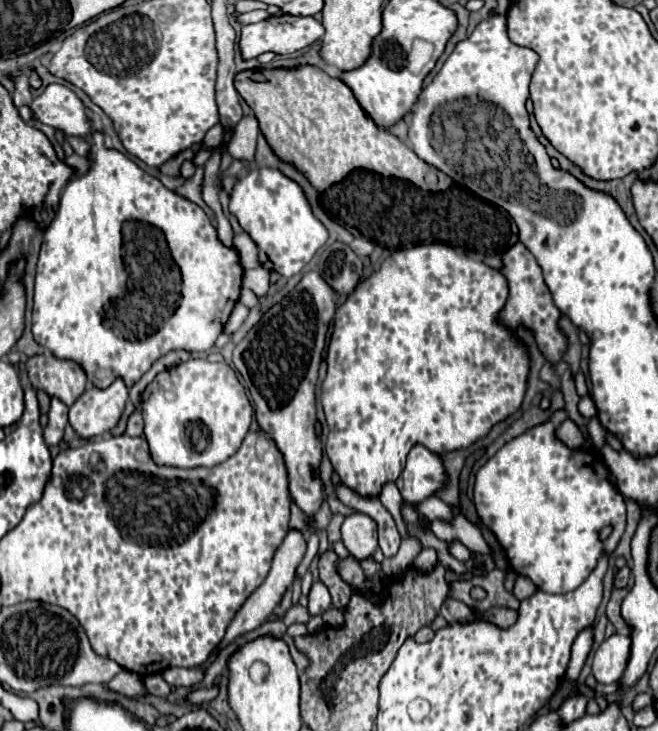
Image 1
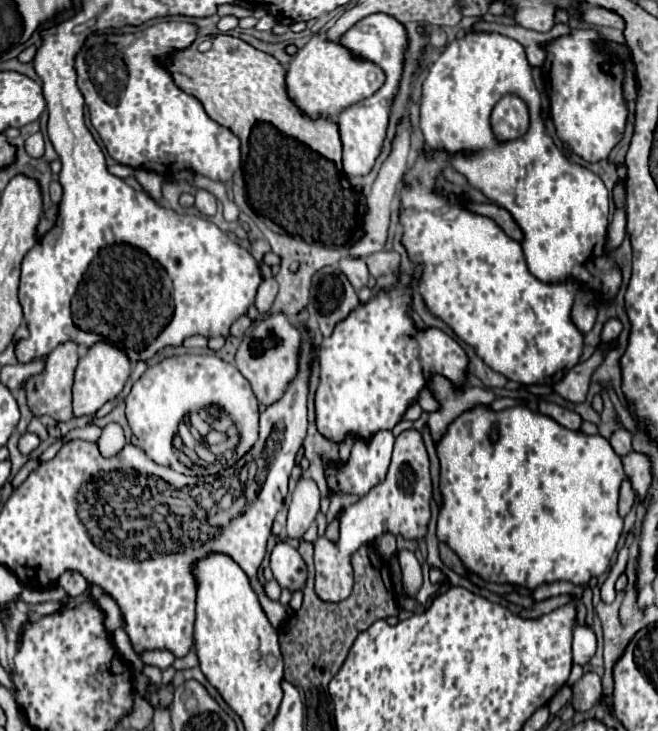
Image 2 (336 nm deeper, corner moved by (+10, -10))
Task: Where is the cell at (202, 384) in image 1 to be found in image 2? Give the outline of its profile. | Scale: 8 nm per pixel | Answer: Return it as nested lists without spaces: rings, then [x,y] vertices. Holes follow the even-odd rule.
[[[176,355],[164,359],[158,365],[152,365],[144,371],[144,375],[132,385],[126,395],[126,419],[134,437],[138,439],[138,447],[158,465],[168,465],[180,473],[184,473],[184,465],[176,459],[172,439],[178,429],[178,423],[184,419],[188,411],[200,411],[210,405],[222,407],[234,421],[240,443],[234,455],[240,459],[258,439],[258,401],[252,393],[248,379],[232,365],[212,355]]]

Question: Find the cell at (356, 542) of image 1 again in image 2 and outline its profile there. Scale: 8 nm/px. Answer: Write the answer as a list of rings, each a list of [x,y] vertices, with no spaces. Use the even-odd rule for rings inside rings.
[[[406,431],[396,437],[394,455],[390,463],[390,471],[386,481],[374,487],[368,495],[364,495],[358,503],[346,507],[340,513],[340,539],[338,543],[316,545],[314,561],[316,561],[316,593],[322,601],[338,603],[346,599],[352,591],[352,583],[328,583],[328,571],[334,575],[350,573],[350,555],[362,545],[374,541],[384,533],[402,535],[406,539],[420,539],[426,535],[426,527],[430,521],[430,499],[432,499],[432,481],[430,481],[430,461],[418,431]],[[318,547],[322,551],[318,559]],[[320,573],[320,575],[318,575]]]

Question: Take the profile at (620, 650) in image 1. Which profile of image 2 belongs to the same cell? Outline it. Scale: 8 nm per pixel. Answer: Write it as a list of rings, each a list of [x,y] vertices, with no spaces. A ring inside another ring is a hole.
[[[586,673],[572,687],[572,705],[576,711],[588,711],[602,697],[602,683],[598,673]]]

